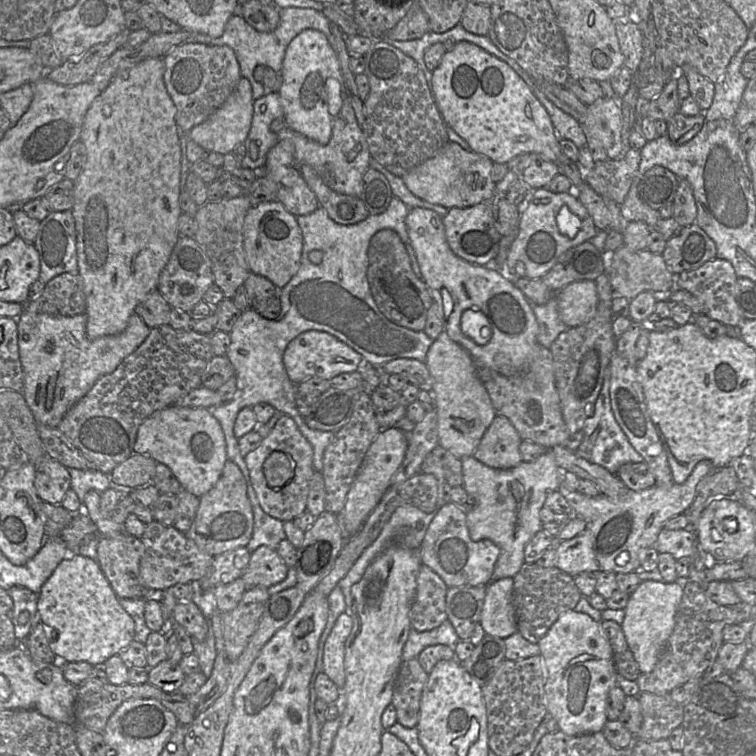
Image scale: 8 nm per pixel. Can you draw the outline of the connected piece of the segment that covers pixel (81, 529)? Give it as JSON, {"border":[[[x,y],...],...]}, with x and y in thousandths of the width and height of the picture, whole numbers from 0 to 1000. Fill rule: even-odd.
{"border":[[[110,671],[97,680],[95,689],[82,701],[79,710],[93,734],[104,733],[128,743],[128,724],[135,709]],[[116,706],[124,706],[126,712],[111,714]]]}

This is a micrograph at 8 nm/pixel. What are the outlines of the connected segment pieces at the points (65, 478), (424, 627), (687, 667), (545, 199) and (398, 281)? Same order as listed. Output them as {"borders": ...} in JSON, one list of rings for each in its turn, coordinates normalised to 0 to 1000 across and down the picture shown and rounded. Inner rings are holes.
{"borders":[[[[62,603],[48,618],[45,644],[57,664],[77,668],[94,644],[94,630],[86,616]]],[[[557,747],[552,761],[552,782],[542,808],[544,832],[563,836],[582,828],[593,816],[590,786],[593,775],[563,747]]],[[[913,767],[903,769],[903,788],[894,810],[892,832],[864,886],[848,890],[841,899],[848,915],[877,919],[917,897],[927,896],[944,877],[958,851],[958,829],[988,827],[987,811],[980,804],[948,799],[937,790],[933,775]]],[[[724,249],[709,250],[688,286],[685,308],[671,339],[672,354],[683,366],[717,369],[746,333],[779,319],[790,306],[761,254],[733,255]]],[[[515,302],[499,306],[491,313],[485,339],[485,370],[504,414],[525,430],[548,438],[561,437],[566,410],[574,399],[561,370],[546,360],[541,337],[526,308]]]]}

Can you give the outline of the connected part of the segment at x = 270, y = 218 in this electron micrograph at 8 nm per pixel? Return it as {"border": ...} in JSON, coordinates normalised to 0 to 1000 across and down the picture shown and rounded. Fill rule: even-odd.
{"border":[[[369,266],[344,269],[328,278],[321,295],[321,325],[331,360],[353,368],[366,382],[374,381],[396,357],[399,307],[392,287]]]}

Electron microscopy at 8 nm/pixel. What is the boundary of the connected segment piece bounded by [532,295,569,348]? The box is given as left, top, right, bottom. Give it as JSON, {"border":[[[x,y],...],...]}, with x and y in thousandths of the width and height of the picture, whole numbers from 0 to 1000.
{"border":[[[734,390],[718,403],[704,402],[704,409],[712,427],[710,451],[728,460],[738,443],[753,434],[741,422]]]}

